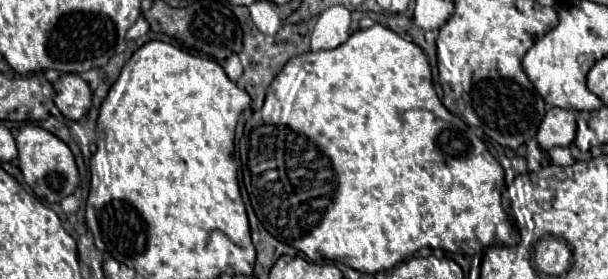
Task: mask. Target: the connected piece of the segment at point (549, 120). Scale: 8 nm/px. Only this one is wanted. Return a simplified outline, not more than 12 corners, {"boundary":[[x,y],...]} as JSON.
{"boundary":[[548,108],[536,134],[538,146],[570,146],[576,110]]}

